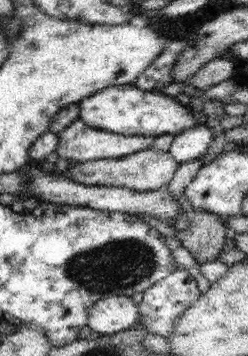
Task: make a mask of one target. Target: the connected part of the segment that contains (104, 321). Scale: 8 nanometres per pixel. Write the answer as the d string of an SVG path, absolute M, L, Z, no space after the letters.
M110 293L90 307L87 315L86 331L112 336L114 333L120 333L120 331L126 331L126 329L134 327L134 323L139 321L139 317L139 305L132 300L132 296Z

